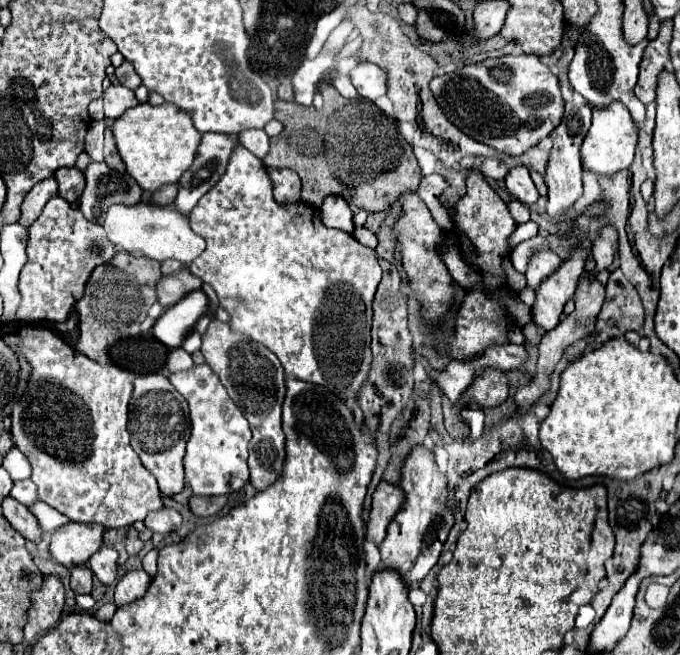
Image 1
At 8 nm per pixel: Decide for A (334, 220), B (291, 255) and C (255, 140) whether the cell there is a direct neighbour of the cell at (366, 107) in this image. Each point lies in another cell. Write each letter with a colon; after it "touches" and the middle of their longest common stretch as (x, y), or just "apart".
A: touches (339, 196)
B: touches (309, 203)
C: touches (268, 148)

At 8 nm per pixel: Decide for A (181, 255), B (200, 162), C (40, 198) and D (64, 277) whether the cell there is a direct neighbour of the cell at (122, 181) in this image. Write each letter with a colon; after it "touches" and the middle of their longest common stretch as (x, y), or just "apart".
A: touches (118, 203)
B: apart
C: apart
D: touches (86, 218)

